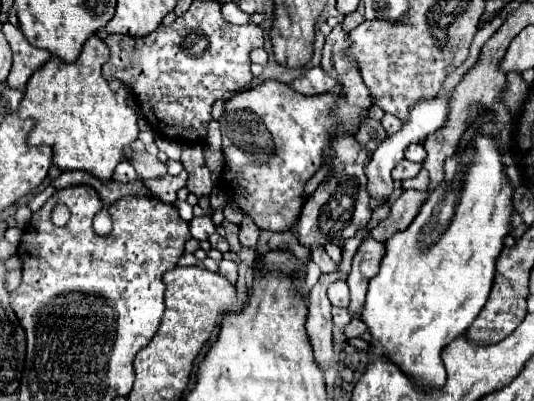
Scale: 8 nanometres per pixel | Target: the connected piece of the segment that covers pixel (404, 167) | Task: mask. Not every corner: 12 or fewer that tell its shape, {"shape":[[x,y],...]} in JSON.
{"shape":[[402,160],[394,170],[394,180],[408,180],[420,172],[422,164]]}

